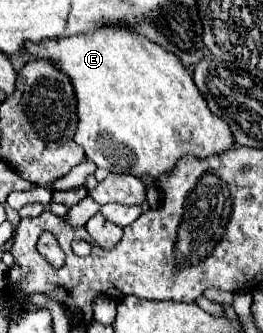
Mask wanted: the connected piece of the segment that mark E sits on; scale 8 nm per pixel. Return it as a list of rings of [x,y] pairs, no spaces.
[[[106,24],[90,34],[50,38],[46,42],[38,42],[38,46],[30,46],[28,52],[36,58],[54,62],[54,66],[70,78],[74,96],[78,98],[78,126],[74,140],[84,148],[86,158],[90,158],[98,168],[136,178],[142,174],[158,178],[160,174],[170,172],[186,154],[208,158],[234,146],[230,128],[222,118],[210,112],[182,62],[160,46],[154,46],[154,42],[142,38],[142,34],[134,34],[126,24]]]

